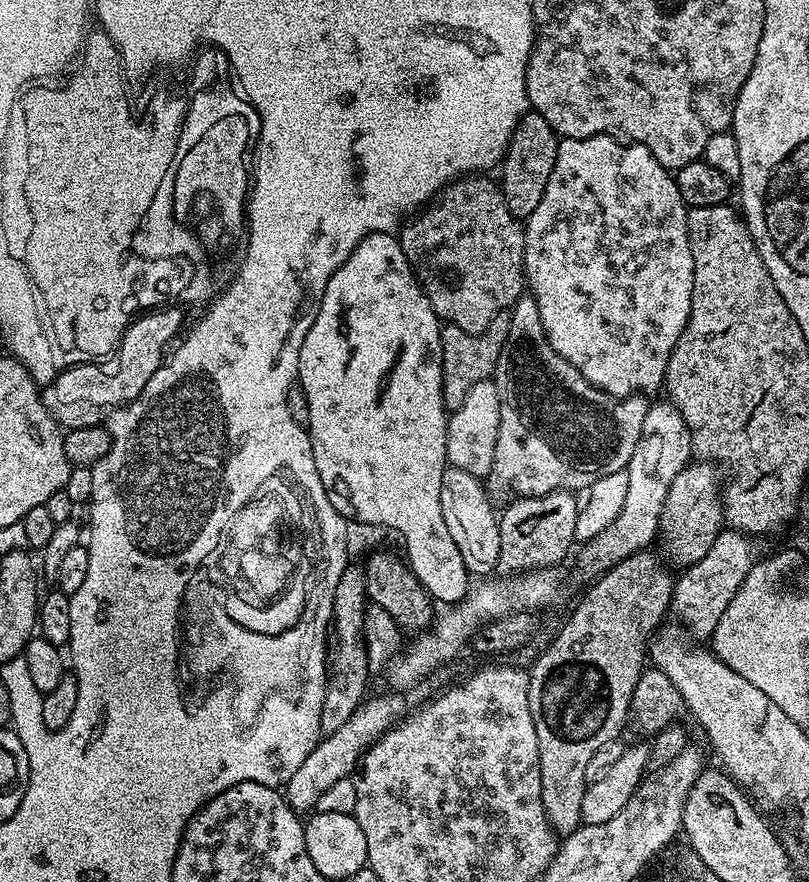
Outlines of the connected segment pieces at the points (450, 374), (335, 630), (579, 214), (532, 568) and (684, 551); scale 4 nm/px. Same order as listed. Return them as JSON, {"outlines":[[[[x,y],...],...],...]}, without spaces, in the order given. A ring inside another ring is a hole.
{"outlines":[[[[511,311],[499,312],[481,332],[467,332],[453,324],[444,324],[440,330],[442,338],[442,398],[445,409],[449,413],[458,410],[462,402],[466,402],[466,394],[477,382],[491,380],[496,375],[498,354],[502,354],[502,346],[506,342],[506,334],[510,330]]],[[[349,566],[344,569],[338,582],[338,590],[332,607],[330,625],[330,647],[327,649],[328,689],[320,707],[320,731],[327,734],[338,730],[350,714],[365,699],[364,691],[368,688],[368,647],[364,645],[364,609],[366,593],[364,590],[364,573],[359,567]]],[[[591,136],[590,138],[564,138],[558,146],[558,158],[554,158],[554,171],[550,182],[546,182],[546,194],[538,202],[534,214],[526,217],[524,224],[524,278],[526,288],[538,302],[538,315],[542,318],[542,330],[546,330],[548,344],[566,358],[596,388],[612,396],[638,396],[664,388],[666,366],[670,354],[690,318],[690,302],[694,290],[694,254],[690,250],[688,237],[688,205],[682,194],[678,194],[676,177],[664,168],[641,144],[630,144],[612,136]]],[[[563,490],[513,499],[513,504],[498,516],[500,545],[497,569],[504,574],[521,574],[535,572],[537,568],[556,568],[576,540],[576,523],[580,513],[580,504],[576,499],[573,493]]],[[[689,462],[678,478],[670,482],[670,491],[666,494],[666,504],[662,506],[660,515],[658,540],[664,543],[663,555],[679,566],[706,558],[706,550],[714,546],[714,538],[725,531],[722,479],[716,472],[719,472],[717,465],[711,462]]]]}

